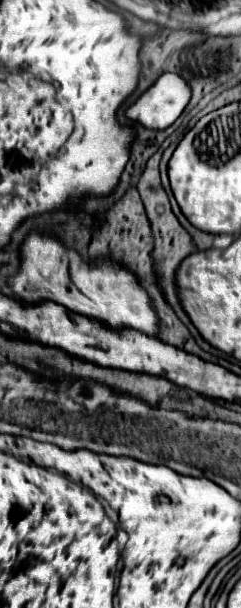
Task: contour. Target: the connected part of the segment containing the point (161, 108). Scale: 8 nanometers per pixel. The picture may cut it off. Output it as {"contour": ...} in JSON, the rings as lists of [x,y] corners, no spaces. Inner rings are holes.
{"contour":[[[164,73],[126,111],[126,117],[134,123],[142,123],[148,129],[166,129],[182,115],[188,101],[190,85],[180,75]]]}

